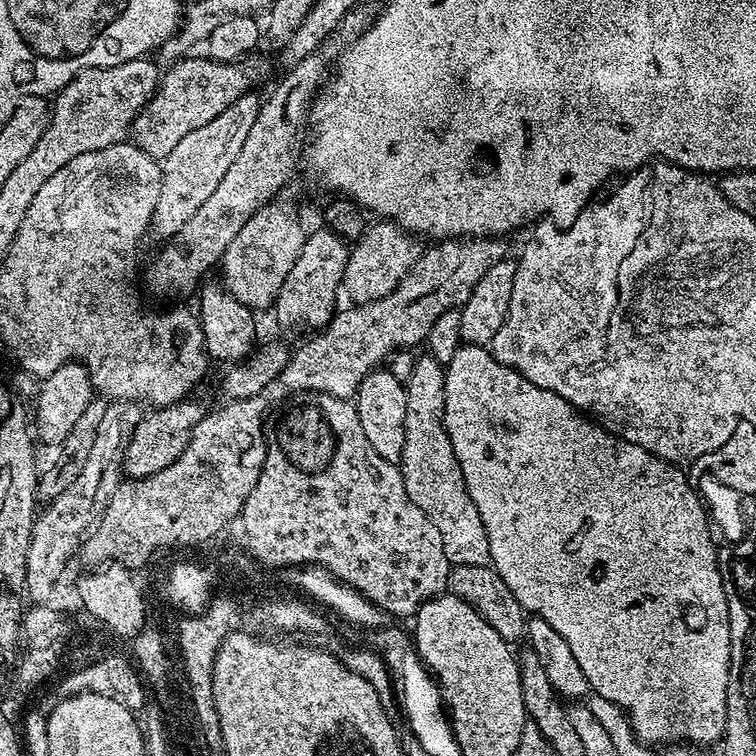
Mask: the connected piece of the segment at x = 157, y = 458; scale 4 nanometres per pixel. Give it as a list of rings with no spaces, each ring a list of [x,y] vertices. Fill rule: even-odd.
[[[185,398],[179,404],[168,404],[165,408],[151,411],[150,416],[141,415],[136,421],[132,435],[128,437],[122,449],[122,472],[130,480],[141,480],[150,474],[158,474],[158,470],[166,470],[186,450],[192,440],[194,426],[205,413],[203,407],[191,404]]]

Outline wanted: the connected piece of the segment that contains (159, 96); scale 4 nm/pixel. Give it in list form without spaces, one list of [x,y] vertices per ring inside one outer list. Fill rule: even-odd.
[[[196,55],[175,61],[169,67],[172,69],[161,75],[160,84],[146,107],[132,119],[131,143],[157,162],[163,162],[186,134],[201,129],[206,122],[218,118],[218,114],[222,114],[238,98],[251,93],[254,88],[252,83],[260,76],[259,70],[251,68],[248,62],[219,64],[217,60]]]

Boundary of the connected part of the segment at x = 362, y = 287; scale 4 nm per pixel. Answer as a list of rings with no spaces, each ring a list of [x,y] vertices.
[[[384,218],[380,224],[369,223],[363,236],[351,245],[344,271],[342,292],[349,296],[353,305],[369,304],[378,298],[386,298],[398,286],[401,278],[412,268],[412,263],[422,255],[421,241],[409,234],[399,224]]]

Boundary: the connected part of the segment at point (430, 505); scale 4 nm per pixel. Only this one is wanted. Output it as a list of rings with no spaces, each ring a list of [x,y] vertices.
[[[425,354],[417,358],[412,373],[406,376],[406,446],[398,467],[410,502],[438,526],[449,565],[486,564],[490,561],[490,538],[486,538],[482,514],[478,514],[478,506],[470,498],[466,478],[462,478],[460,463],[454,458],[454,446],[450,446],[444,429],[444,370],[441,361]]]

